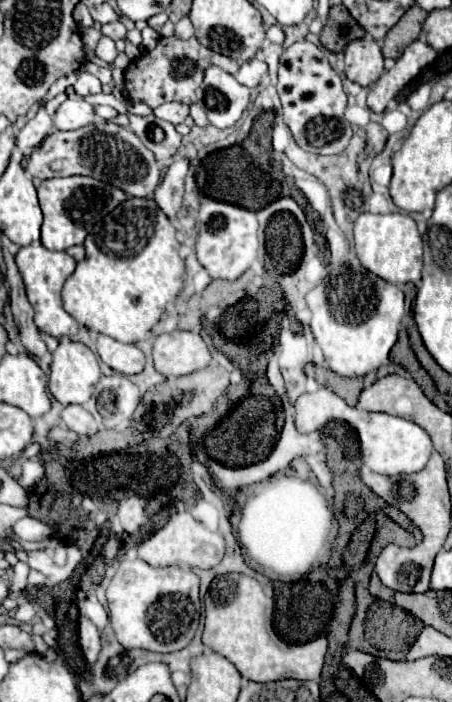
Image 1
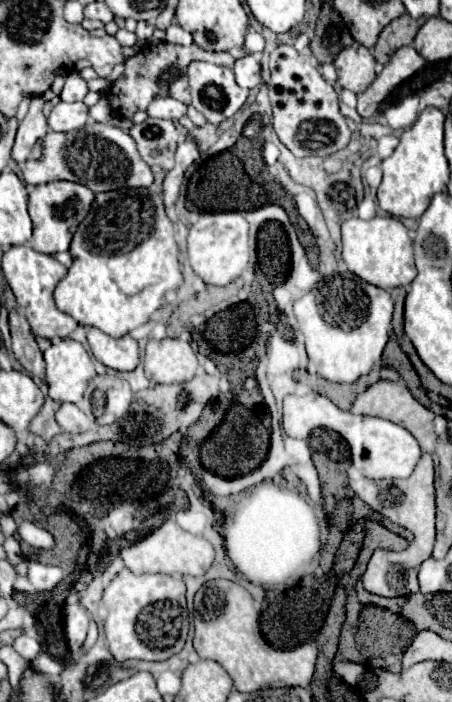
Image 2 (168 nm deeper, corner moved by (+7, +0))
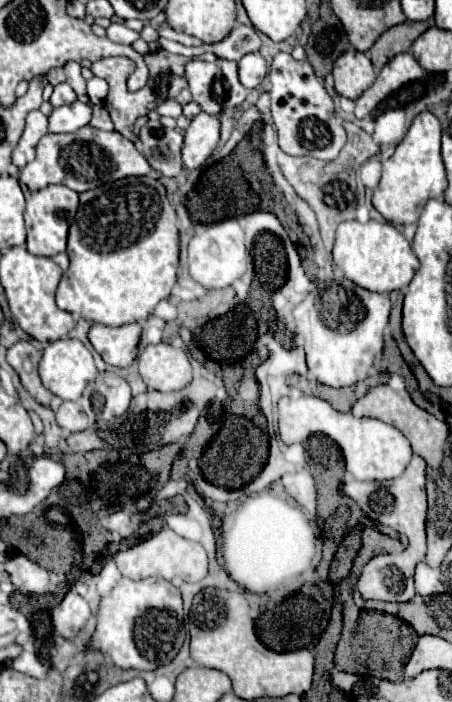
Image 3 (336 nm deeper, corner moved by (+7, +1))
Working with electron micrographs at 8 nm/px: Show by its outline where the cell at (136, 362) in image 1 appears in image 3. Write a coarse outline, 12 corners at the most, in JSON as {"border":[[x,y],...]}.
{"border":[[94,323],[88,339],[108,365],[130,367],[142,327]]}

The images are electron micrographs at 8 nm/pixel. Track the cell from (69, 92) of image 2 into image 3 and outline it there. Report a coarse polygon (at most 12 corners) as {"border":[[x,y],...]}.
{"border":[[70,83],[54,87],[50,103],[54,107],[70,105],[78,99]]}

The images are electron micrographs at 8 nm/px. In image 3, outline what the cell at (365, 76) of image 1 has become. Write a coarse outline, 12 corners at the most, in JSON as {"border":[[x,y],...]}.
{"border":[[352,47],[336,59],[336,91],[358,99],[376,79],[366,53]]}

